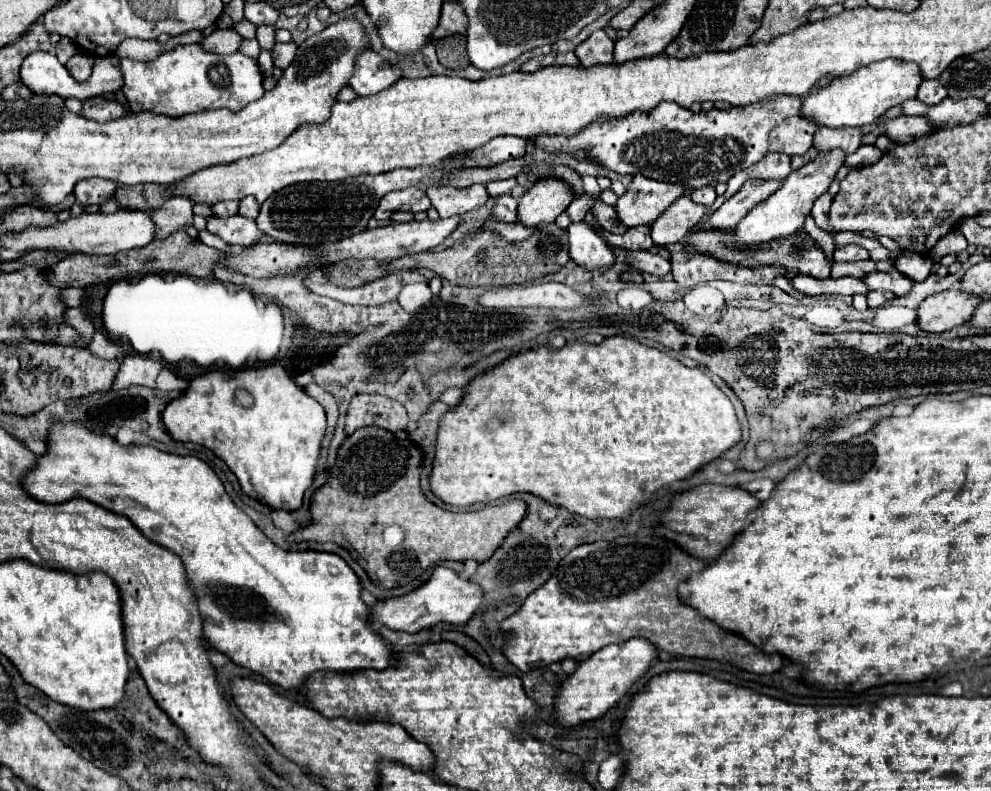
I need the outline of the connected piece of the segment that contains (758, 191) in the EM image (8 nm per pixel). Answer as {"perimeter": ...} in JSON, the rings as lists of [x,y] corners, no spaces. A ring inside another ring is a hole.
{"perimeter":[[[748,180],[732,198],[728,198],[714,216],[710,216],[710,228],[736,228],[738,222],[760,202],[770,198],[782,180]]]}

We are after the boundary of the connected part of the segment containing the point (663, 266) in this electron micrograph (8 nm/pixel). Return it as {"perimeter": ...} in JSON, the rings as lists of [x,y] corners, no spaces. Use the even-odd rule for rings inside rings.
{"perimeter":[[[630,252],[630,268],[638,272],[656,274],[660,278],[670,274],[670,262],[654,252]]]}

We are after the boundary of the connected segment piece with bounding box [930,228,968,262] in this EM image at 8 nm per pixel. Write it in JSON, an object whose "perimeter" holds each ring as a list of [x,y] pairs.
{"perimeter":[[[956,228],[956,230],[948,232],[944,238],[940,238],[940,242],[930,252],[930,258],[934,262],[940,262],[940,258],[944,258],[946,254],[950,254],[950,252],[962,252],[962,250],[966,250],[966,246],[968,246],[968,242],[966,242],[964,234]]]}

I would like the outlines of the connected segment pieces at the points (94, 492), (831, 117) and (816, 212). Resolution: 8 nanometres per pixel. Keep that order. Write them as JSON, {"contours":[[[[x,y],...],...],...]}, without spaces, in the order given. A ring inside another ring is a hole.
{"contours":[[[[52,424],[50,430],[48,430],[48,438],[46,438],[46,452],[42,456],[38,456],[36,460],[36,466],[34,470],[26,472],[22,476],[22,486],[24,490],[34,498],[34,500],[40,500],[40,502],[48,502],[48,504],[60,504],[60,502],[66,502],[66,500],[72,500],[72,498],[86,498],[102,508],[108,508],[110,512],[114,514],[122,514],[122,516],[128,516],[128,520],[146,536],[150,538],[154,544],[158,546],[164,546],[168,548],[170,552],[174,552],[184,568],[186,568],[186,578],[188,578],[188,584],[198,600],[198,610],[200,610],[200,616],[202,616],[202,636],[208,640],[208,644],[212,648],[216,648],[218,652],[226,654],[232,662],[256,672],[256,674],[262,674],[266,680],[270,680],[272,684],[278,684],[282,688],[300,688],[304,684],[304,680],[314,674],[316,670],[332,670],[332,672],[340,672],[340,670],[362,670],[362,668],[374,668],[374,670],[384,670],[388,666],[392,666],[396,660],[392,656],[392,650],[388,648],[388,644],[368,626],[368,606],[362,602],[360,598],[360,580],[358,576],[350,570],[350,566],[336,554],[330,554],[330,552],[316,552],[316,550],[302,550],[302,552],[286,552],[282,548],[278,548],[272,540],[268,540],[258,528],[256,524],[242,512],[236,508],[236,504],[230,500],[230,496],[226,494],[224,486],[222,486],[222,480],[216,476],[216,472],[206,464],[202,462],[200,458],[196,456],[176,456],[176,454],[168,454],[168,452],[162,452],[154,446],[136,446],[136,444],[130,444],[130,446],[122,446],[118,444],[112,436],[106,436],[106,434],[94,434],[90,428],[86,428],[84,424]]],[[[882,60],[874,62],[846,78],[834,78],[830,86],[818,88],[808,94],[802,106],[802,112],[808,120],[818,122],[820,126],[864,126],[876,122],[888,108],[902,104],[904,100],[916,98],[918,86],[924,82],[924,76],[918,64],[900,62],[900,60]]],[[[826,192],[826,194],[820,196],[820,200],[814,202],[814,208],[812,208],[812,218],[814,218],[816,226],[818,226],[820,230],[828,232],[828,234],[836,234],[836,232],[832,232],[832,226],[828,224],[828,212],[830,212],[832,200],[834,200],[834,198]]]]}

